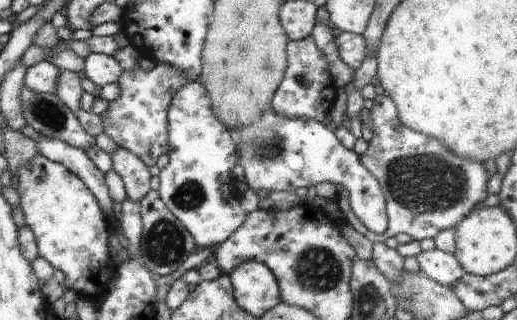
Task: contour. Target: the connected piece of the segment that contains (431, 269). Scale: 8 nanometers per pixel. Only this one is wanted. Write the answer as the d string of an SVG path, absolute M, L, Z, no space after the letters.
M436 248L422 251L417 256L417 261L420 272L441 286L453 287L465 274L454 254Z

